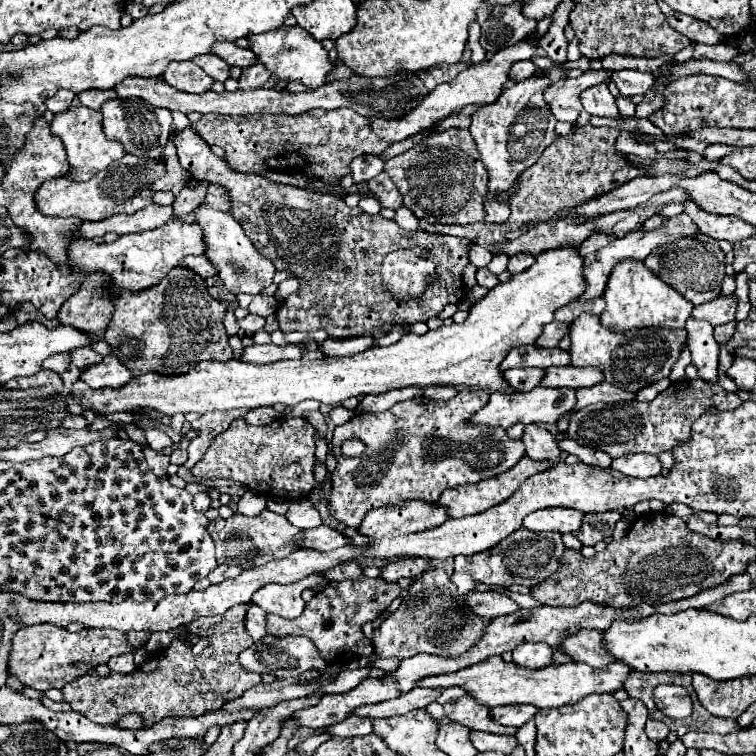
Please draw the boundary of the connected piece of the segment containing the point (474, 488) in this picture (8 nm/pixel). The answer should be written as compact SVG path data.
M528 456L520 458L516 462L514 468L502 472L500 476L494 476L494 478L488 478L488 480L482 480L478 484L468 484L468 486L456 486L456 488L450 488L446 490L438 504L440 506L446 506L450 510L450 518L464 518L464 516L472 516L472 514L480 514L480 512L486 512L488 508L492 506L498 506L502 502L506 502L520 486L522 482L526 482L530 476L538 474L538 472L544 472L544 470L550 470L554 464L552 462L538 462L538 460L532 460Z

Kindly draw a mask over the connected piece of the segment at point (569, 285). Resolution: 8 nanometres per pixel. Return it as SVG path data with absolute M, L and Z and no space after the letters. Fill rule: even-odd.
M554 248L536 256L536 264L528 270L514 274L508 282L488 290L488 294L470 308L466 322L440 326L426 334L404 334L396 344L376 346L362 354L348 358L322 358L322 360L280 360L264 366L250 366L244 362L200 362L186 374L162 376L148 372L134 376L122 388L90 388L82 378L72 386L70 398L76 400L84 410L98 414L126 412L150 408L164 416L176 412L210 412L210 410L232 410L232 408L258 408L274 406L282 402L294 406L302 400L318 400L322 404L340 404L350 396L386 394L394 388L406 386L470 386L490 392L514 394L516 390L504 380L500 362L516 346L534 344L542 326L552 322L554 312L568 302L576 300L584 290L582 278L584 260L576 248Z

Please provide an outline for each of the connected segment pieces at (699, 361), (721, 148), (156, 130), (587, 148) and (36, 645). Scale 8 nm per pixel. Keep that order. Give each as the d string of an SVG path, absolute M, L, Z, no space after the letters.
M692 318L686 324L688 330L688 348L692 352L692 364L698 368L698 378L708 384L718 384L718 342L712 336L712 326L708 322L694 322Z
M710 144L710 146L704 150L704 156L706 156L708 160L718 160L718 158L722 158L722 154L730 154L732 150L736 150L736 148L724 146L724 144Z
M112 98L100 108L104 116L104 132L116 138L130 154L148 154L148 158L162 158L168 134L172 130L172 112L168 108L152 108L142 98Z
M590 124L582 128L572 128L564 138L556 138L538 158L534 166L522 172L518 182L518 192L512 198L510 220L530 222L548 220L550 214L562 210L562 206L574 206L574 202L586 202L602 190L612 190L630 178L640 176L634 166L622 162L622 154L616 154L614 142L620 130L616 128L594 128Z
M34 624L14 634L8 670L10 674L16 674L22 684L44 692L48 688L64 688L68 682L88 674L96 666L108 664L112 656L122 656L132 650L128 636L120 630L82 628L80 632L68 632L66 628L52 624Z

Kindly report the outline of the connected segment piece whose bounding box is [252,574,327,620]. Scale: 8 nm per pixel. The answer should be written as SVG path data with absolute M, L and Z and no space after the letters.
M311 574L294 584L270 584L262 586L262 590L254 592L252 602L258 604L268 614L278 614L282 618L298 618L304 610L302 590L314 589L318 584L326 584L326 579L321 574Z

